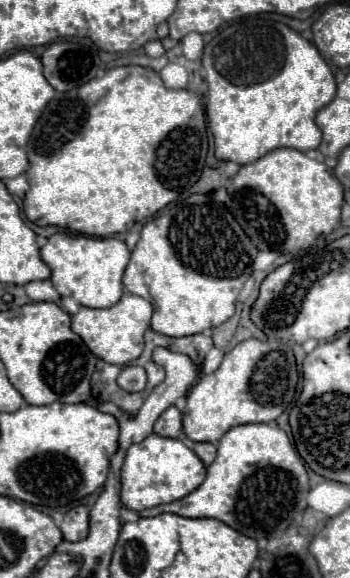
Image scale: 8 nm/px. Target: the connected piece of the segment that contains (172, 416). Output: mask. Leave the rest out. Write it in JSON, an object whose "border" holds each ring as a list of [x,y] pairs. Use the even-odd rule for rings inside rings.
{"border":[[[170,406],[162,412],[162,416],[154,424],[154,432],[158,436],[166,438],[180,438],[182,436],[182,414],[176,410],[176,406]]]}

